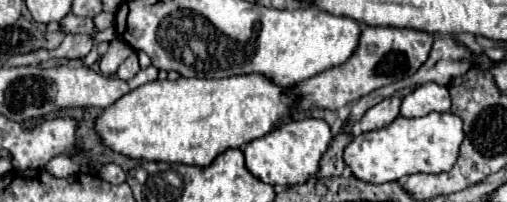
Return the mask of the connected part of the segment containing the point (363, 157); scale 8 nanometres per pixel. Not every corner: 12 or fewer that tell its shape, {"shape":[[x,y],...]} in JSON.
{"shape":[[398,117],[354,137],[358,179],[390,183],[454,167],[462,119]]}

